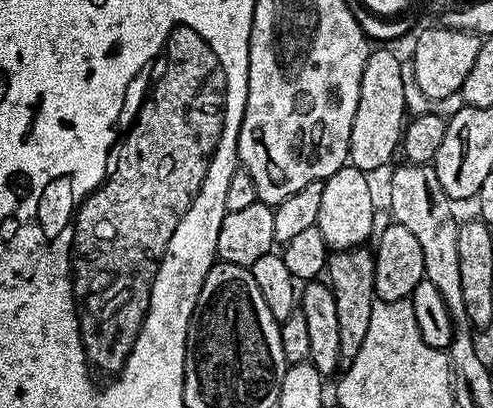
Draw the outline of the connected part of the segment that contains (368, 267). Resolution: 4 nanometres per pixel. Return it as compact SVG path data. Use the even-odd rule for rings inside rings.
M368 247L338 249L329 256L326 266L326 281L334 295L334 307L338 310L338 351L341 362L347 363L358 355L366 331L370 327L370 311L378 298L374 287L376 259Z

